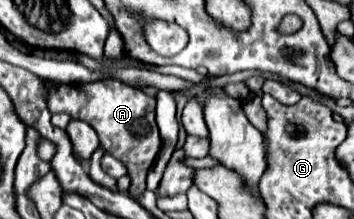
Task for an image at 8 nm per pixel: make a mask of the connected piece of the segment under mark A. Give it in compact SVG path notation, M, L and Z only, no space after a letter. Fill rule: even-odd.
M100 79L84 85L62 85L48 81L48 87L48 109L52 113L66 111L72 119L86 121L98 133L105 154L111 154L126 163L131 179L129 193L140 195L146 189L146 173L162 147L160 133L154 123L156 99L118 79Z

